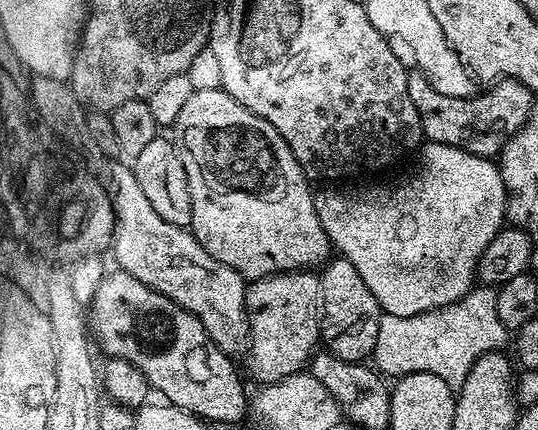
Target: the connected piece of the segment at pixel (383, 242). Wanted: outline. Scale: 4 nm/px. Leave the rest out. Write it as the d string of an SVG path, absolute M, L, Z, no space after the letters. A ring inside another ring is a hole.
M431 141L425 142L423 146L421 146L418 152L418 158L420 158L420 164L416 167L416 172L413 173L409 179L404 179L401 183L380 183L377 187L356 187L360 185L352 185L349 191L328 191L324 196L317 198L315 200L316 204L316 212L318 213L320 220L322 221L322 227L326 229L328 233L328 240L331 243L333 248L336 247L341 256L350 261L350 265L354 265L354 269L358 269L358 277L362 277L362 281L366 281L366 289L370 289L370 293L374 293L374 297L378 301L378 305L380 306L381 312L385 315L393 314L397 317L413 317L415 314L426 313L430 310L438 310L440 307L450 306L452 303L458 302L460 299L466 297L469 291L473 290L474 284L478 279L478 264L480 262L480 258L482 257L484 251L490 245L490 241L494 241L494 237L499 233L501 227L505 226L506 223L506 212L508 209L508 194L506 193L506 189L504 188L504 182L502 181L502 177L500 176L500 168L497 166L495 162L491 158L485 157L483 155L475 155L474 153L470 153L466 149L458 149L454 145L446 145L445 143L434 143Z

